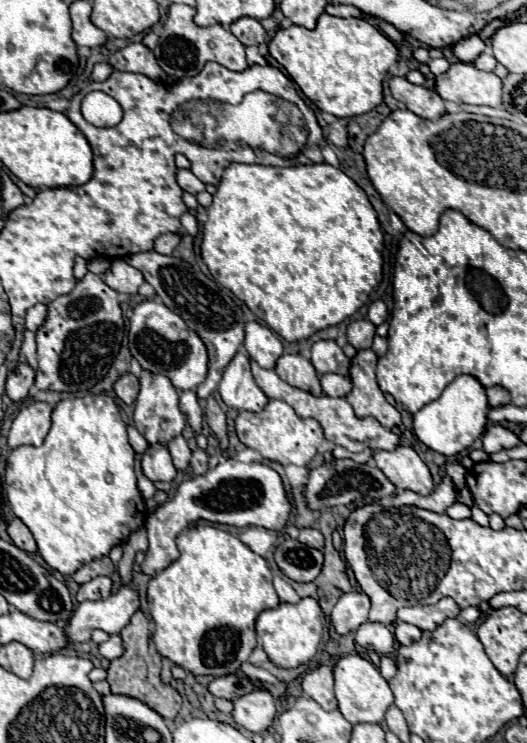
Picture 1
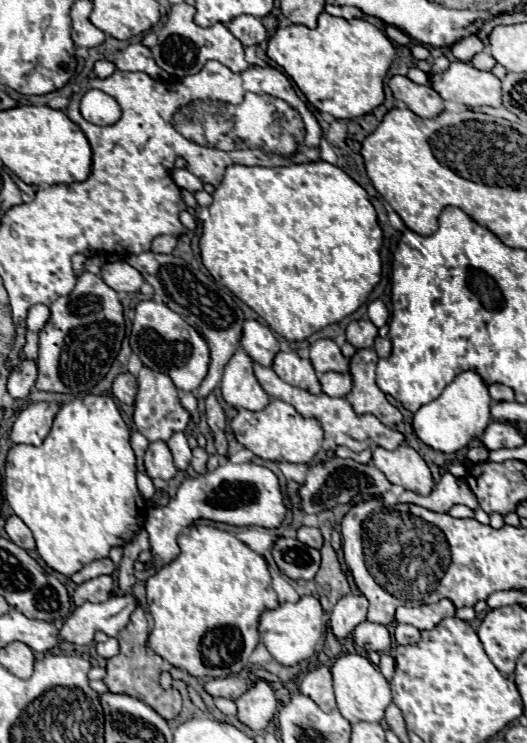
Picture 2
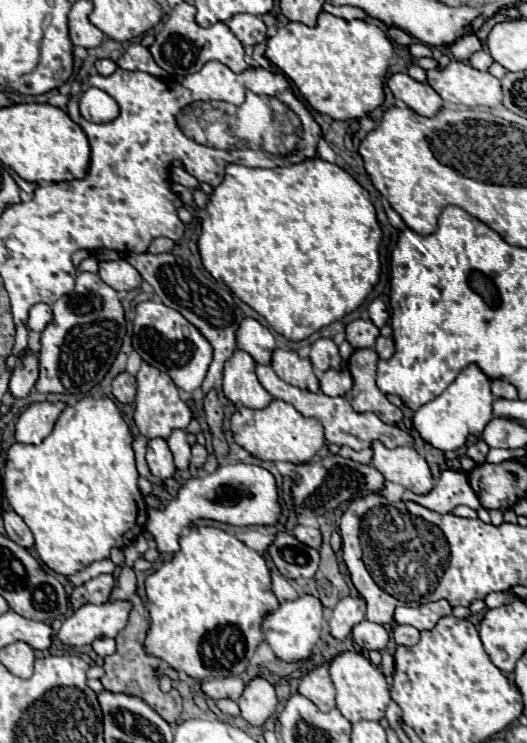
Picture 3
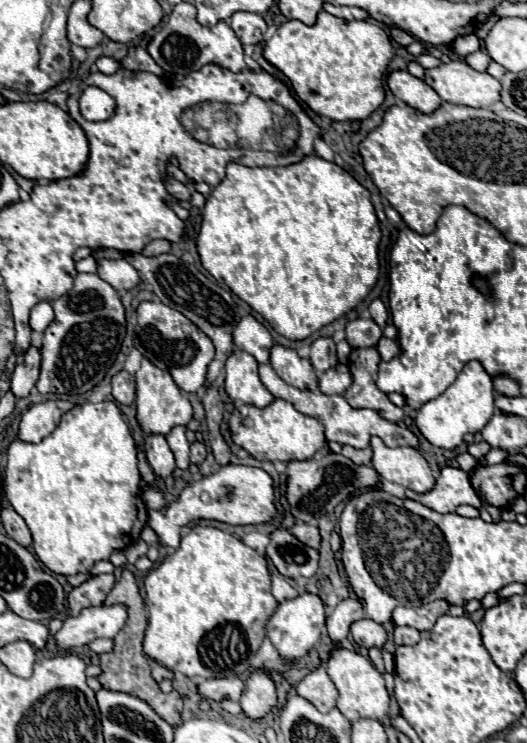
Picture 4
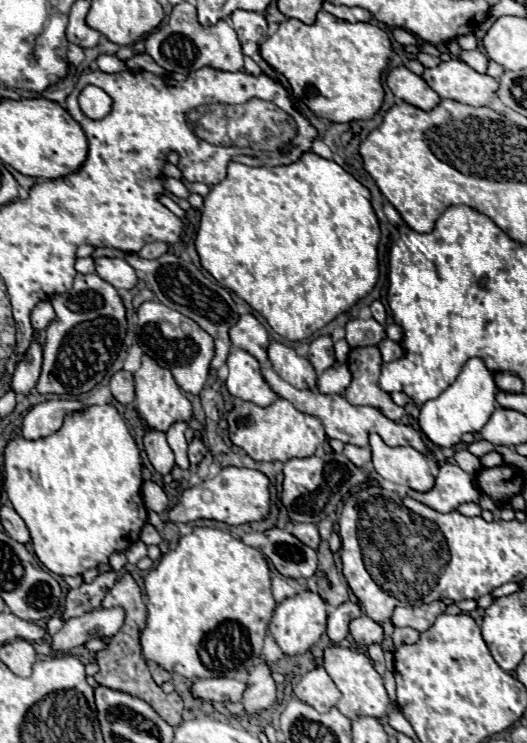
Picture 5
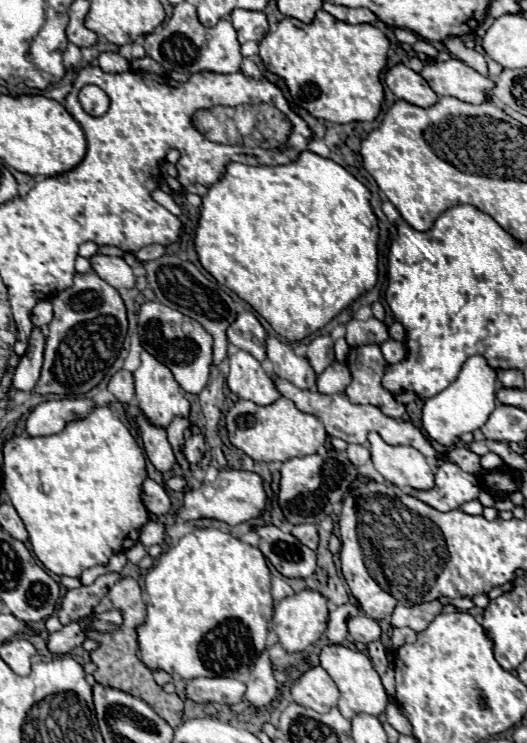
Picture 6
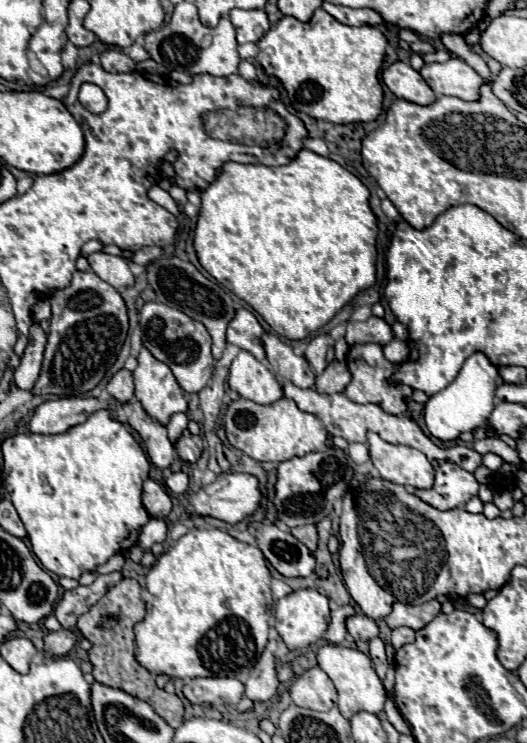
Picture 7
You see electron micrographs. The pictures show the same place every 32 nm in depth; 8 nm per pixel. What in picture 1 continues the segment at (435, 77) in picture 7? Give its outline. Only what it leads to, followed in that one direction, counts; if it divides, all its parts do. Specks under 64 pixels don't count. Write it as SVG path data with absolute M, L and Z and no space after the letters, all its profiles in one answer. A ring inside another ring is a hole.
M454 62L448 72L436 76L436 92L456 104L502 106L502 82L494 72L482 72L474 64Z

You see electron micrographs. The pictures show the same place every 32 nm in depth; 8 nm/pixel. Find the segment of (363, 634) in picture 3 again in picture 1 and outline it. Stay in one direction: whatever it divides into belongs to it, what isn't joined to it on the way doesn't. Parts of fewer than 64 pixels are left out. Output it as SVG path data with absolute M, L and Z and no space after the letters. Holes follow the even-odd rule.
M364 622L354 632L356 644L360 644L366 650L374 650L378 654L392 654L394 652L394 636L384 624Z

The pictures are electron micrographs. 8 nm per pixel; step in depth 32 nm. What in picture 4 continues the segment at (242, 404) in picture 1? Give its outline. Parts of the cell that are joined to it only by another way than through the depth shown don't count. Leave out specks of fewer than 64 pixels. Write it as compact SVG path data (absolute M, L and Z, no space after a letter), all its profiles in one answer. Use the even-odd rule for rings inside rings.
M234 350L226 360L226 392L230 398L258 408L264 408L274 400L272 392L258 376L258 362L242 350Z

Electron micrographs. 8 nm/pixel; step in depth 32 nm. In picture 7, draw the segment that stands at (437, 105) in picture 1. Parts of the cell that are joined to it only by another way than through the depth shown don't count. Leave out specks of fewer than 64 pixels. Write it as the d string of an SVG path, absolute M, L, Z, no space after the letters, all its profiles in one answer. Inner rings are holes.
M394 62L382 72L384 84L402 100L428 106L436 100L436 94L430 90L430 86L424 82L418 70L414 70L408 62Z

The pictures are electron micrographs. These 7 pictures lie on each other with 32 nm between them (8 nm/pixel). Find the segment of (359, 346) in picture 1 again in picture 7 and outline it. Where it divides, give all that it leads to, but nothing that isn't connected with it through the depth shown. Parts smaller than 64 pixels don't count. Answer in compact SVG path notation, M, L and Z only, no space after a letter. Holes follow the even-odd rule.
M370 316L366 322L348 322L346 326L346 342L352 344L364 344L364 342L376 342L376 344L388 344L394 338L392 328L386 324L384 318Z

